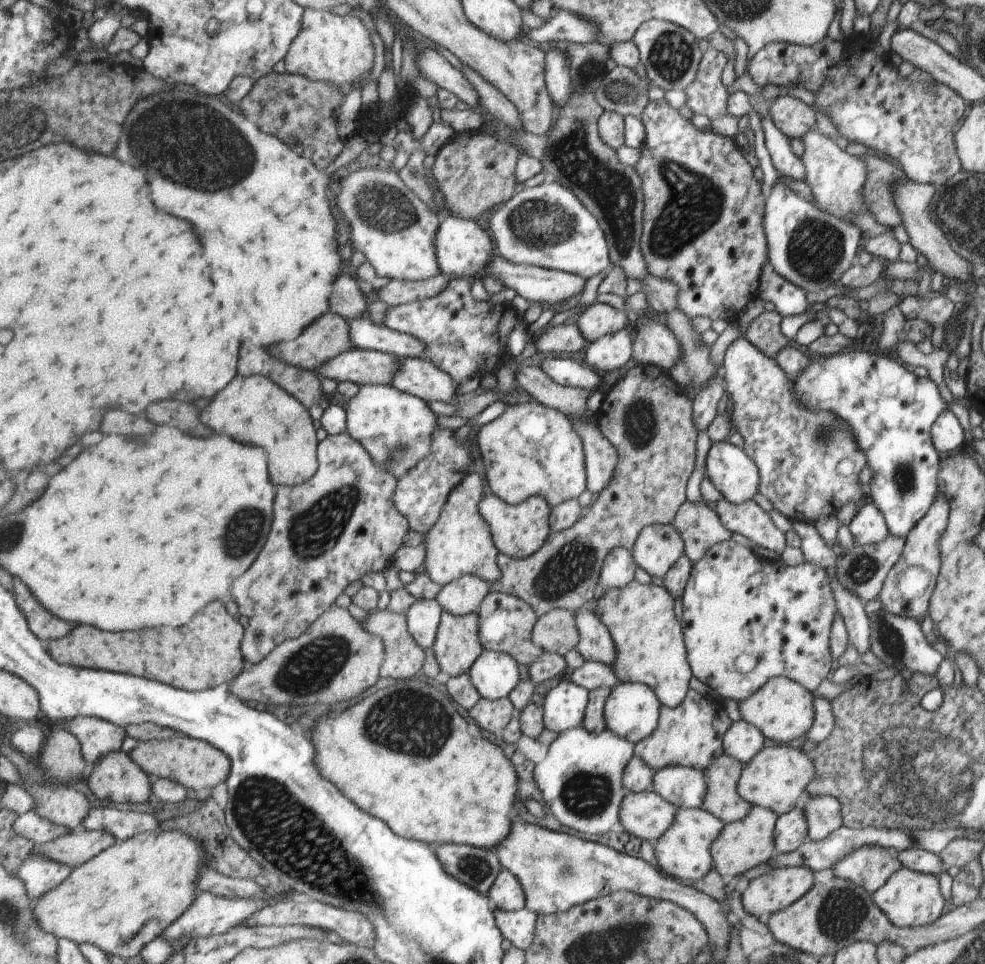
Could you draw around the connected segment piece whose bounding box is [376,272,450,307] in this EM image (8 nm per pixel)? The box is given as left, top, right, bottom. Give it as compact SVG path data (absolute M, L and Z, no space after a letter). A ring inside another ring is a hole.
M441 272L431 279L422 281L390 279L381 290L376 292L378 300L385 302L389 307L394 307L437 296L448 287L449 281L450 278Z

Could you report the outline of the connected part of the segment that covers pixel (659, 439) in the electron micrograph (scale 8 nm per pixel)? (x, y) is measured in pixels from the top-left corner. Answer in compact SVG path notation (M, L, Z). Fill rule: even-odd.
M636 365L615 382L602 396L602 403L595 413L596 424L613 444L617 444L617 470L615 478L604 490L599 491L585 514L581 515L568 529L549 533L543 546L532 555L513 558L499 554L497 564L501 576L489 584L489 592L505 593L527 602L535 610L536 618L552 609L573 612L591 602L598 581L599 571L605 555L620 546L631 550L637 535L644 526L671 523L675 512L685 501L685 484L693 468L695 456L695 422L691 402L683 396L677 384L671 382L667 372L653 365Z

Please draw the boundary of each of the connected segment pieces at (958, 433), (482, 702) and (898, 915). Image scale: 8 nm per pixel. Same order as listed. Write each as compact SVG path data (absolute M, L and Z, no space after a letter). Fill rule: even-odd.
M947 409L941 411L931 426L932 444L938 453L951 454L963 444L963 430Z
M479 697L477 702L468 710L468 715L481 730L501 735L503 728L511 718L511 702L507 697L489 700Z
M905 867L895 869L890 877L872 894L872 900L889 922L897 927L930 925L939 919L945 900L939 892L937 878L929 873L913 871Z

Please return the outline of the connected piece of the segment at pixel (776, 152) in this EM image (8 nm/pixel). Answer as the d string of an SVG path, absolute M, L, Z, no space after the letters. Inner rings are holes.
M769 114L759 116L759 124L763 131L765 148L778 174L802 181L804 168L800 159L791 151L789 139L772 123Z

